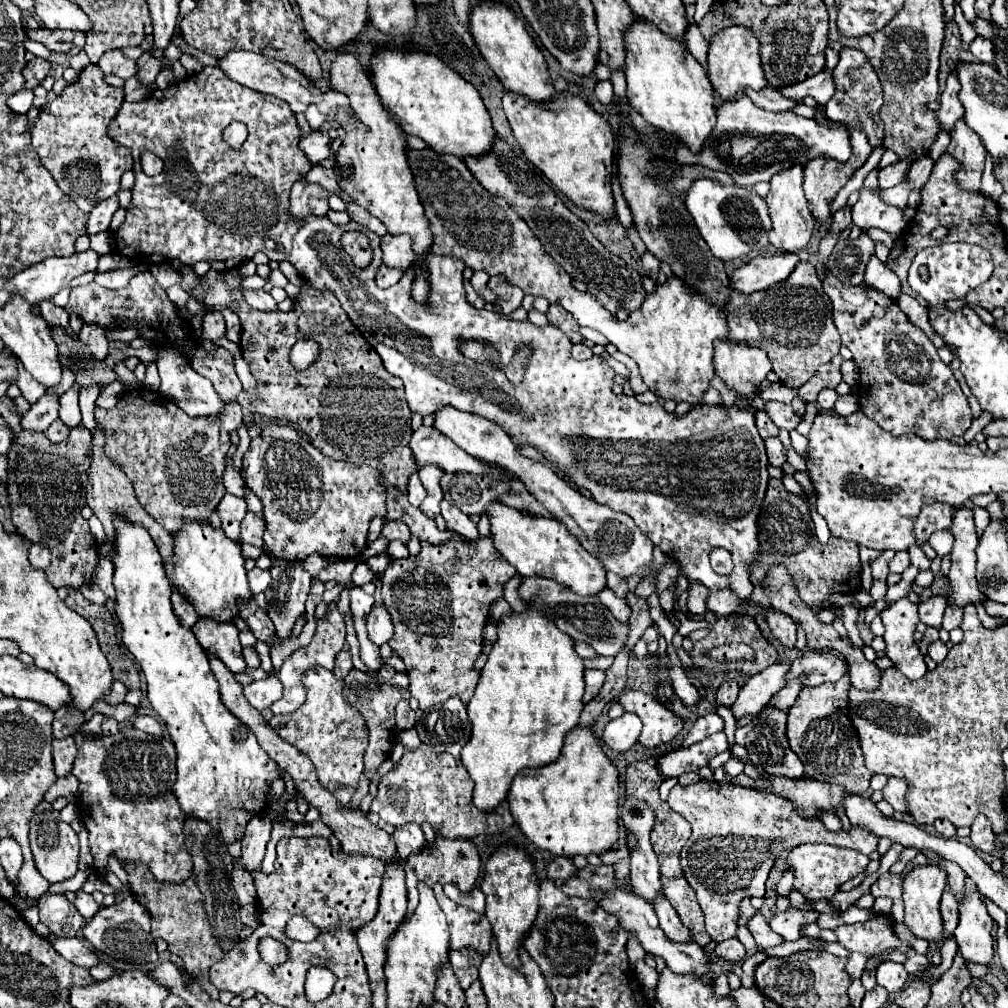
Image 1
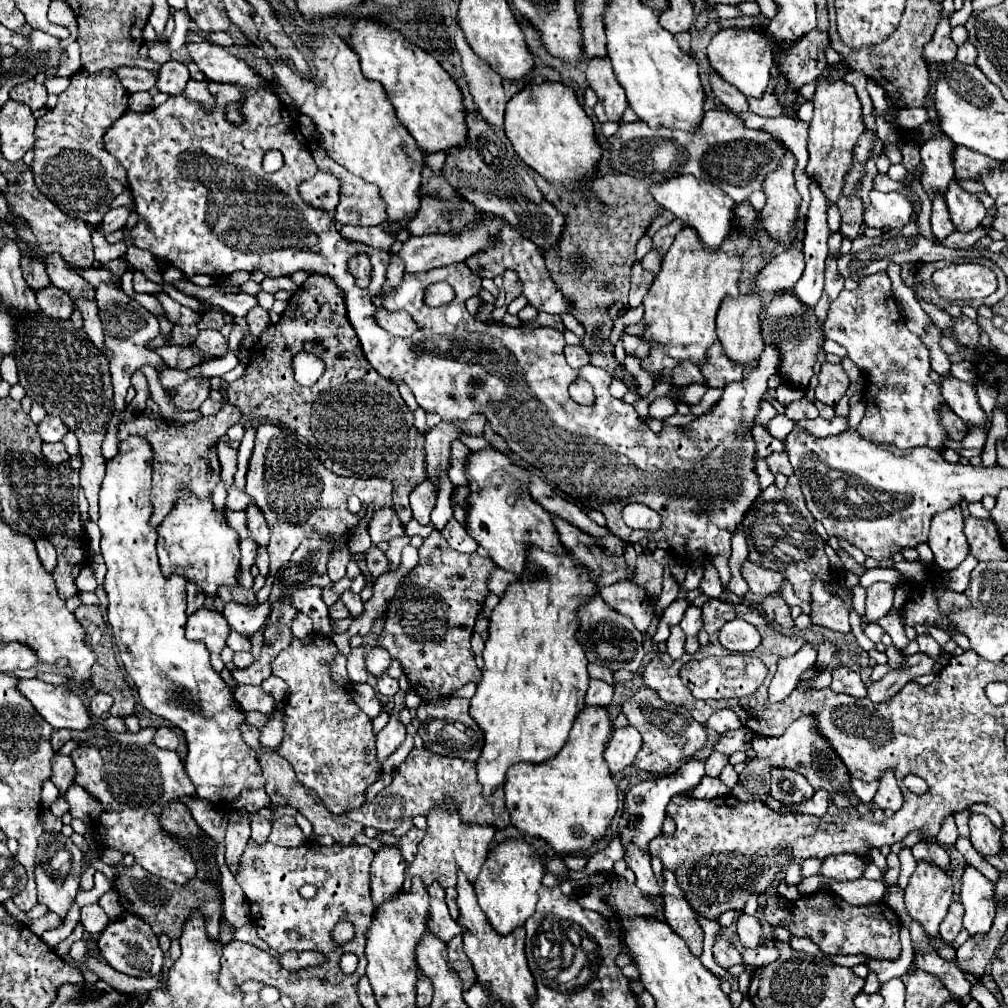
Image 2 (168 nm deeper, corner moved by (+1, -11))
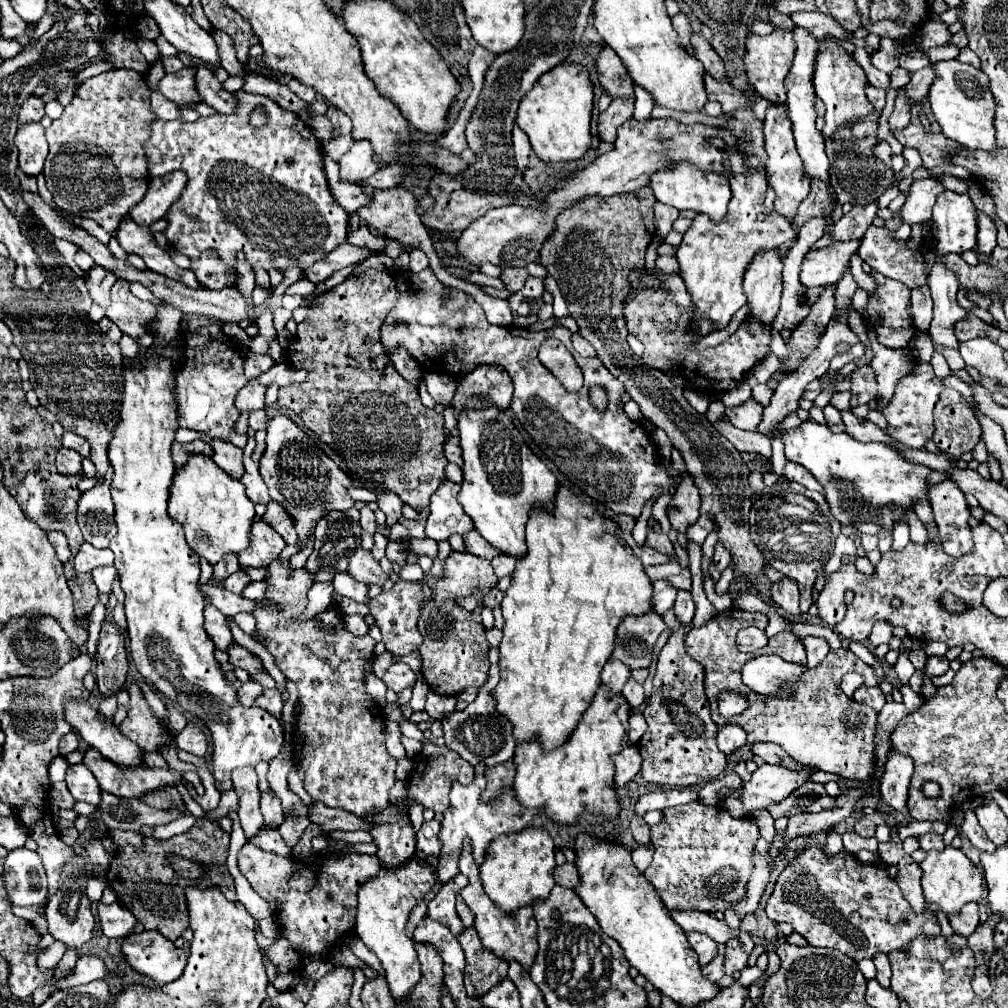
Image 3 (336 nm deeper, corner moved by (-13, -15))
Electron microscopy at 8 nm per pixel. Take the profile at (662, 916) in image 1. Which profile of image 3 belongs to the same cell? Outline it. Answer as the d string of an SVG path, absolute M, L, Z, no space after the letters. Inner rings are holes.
M638 814L632 816L632 820L630 820L630 830L632 830L632 834L634 834L634 838L636 838L638 844L650 842L650 834L648 834L650 828L648 828L648 824L644 822L642 816L638 816Z

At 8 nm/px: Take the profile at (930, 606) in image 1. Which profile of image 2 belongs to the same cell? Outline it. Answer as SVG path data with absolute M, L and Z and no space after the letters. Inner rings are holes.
M924 634L924 636L918 636L916 638L918 640L918 644L920 644L920 652L924 652L924 654L928 654L928 656L932 656L934 660L938 660L938 656L940 656L940 644L930 636L930 634Z

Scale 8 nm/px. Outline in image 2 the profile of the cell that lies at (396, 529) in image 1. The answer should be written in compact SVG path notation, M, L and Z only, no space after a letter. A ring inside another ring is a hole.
M382 508L374 514L370 526L368 526L368 532L370 532L370 538L374 544L380 544L380 542L388 542L396 536L404 536L406 530L404 526L400 524L394 508Z

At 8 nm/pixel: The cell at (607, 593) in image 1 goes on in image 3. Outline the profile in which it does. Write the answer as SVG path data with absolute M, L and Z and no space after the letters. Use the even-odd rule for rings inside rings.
M656 580L654 582L654 612L664 614L674 606L676 600L676 588L668 580Z

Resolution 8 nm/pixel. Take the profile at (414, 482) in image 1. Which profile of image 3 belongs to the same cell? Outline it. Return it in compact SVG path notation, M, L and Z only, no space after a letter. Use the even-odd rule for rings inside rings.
M444 480L440 488L430 498L430 516L426 520L426 538L436 542L448 540L452 534L464 536L474 528L470 516L466 516L464 508L458 504L456 496L460 492L460 484Z

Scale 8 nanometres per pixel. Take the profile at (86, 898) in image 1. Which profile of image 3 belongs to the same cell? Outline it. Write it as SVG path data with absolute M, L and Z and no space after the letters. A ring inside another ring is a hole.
M114 902L110 906L98 904L98 916L102 924L102 932L108 938L126 938L134 932L136 918L132 918L132 912L128 908L122 908L122 904Z

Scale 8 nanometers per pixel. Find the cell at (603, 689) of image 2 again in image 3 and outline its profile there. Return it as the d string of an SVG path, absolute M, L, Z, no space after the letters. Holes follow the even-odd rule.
M608 660L604 670L602 670L602 682L608 684L614 692L620 692L624 682L630 678L630 668L626 668L626 664L622 664L620 660Z

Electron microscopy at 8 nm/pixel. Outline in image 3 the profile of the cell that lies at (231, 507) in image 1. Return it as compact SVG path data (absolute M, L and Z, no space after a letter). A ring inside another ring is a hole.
M254 522L250 528L250 548L246 552L240 552L240 564L252 566L252 568L262 568L268 566L270 560L278 558L280 552L286 548L286 542L274 528L270 528L264 522Z

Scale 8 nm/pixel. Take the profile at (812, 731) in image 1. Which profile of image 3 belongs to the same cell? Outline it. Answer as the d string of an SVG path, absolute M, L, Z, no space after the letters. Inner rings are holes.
M762 764L752 778L742 784L738 796L742 800L742 806L748 812L754 812L758 808L766 808L774 802L782 802L786 796L790 796L798 786L802 786L810 774L810 766L804 766L800 772L792 772L782 766L770 766Z

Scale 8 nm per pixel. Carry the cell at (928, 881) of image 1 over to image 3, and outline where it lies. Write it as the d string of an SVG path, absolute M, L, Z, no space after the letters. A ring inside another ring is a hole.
M946 846L942 852L930 850L920 866L924 870L924 876L922 876L924 898L930 902L936 902L946 916L958 914L966 902L976 902L984 892L982 872L970 862L970 858L960 848Z

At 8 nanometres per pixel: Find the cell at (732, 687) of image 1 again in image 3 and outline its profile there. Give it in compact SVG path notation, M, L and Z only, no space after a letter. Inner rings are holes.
M726 724L726 726L722 726L718 730L718 738L716 740L718 740L718 748L726 756L730 756L732 752L736 752L738 748L742 748L746 744L746 732L736 724Z

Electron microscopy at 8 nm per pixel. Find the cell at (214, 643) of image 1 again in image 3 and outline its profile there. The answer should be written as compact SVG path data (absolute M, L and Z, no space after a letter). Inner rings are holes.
M206 604L206 608L204 608L204 628L206 628L210 640L214 642L214 646L220 650L226 650L230 646L230 642L234 642L226 616L210 604Z

